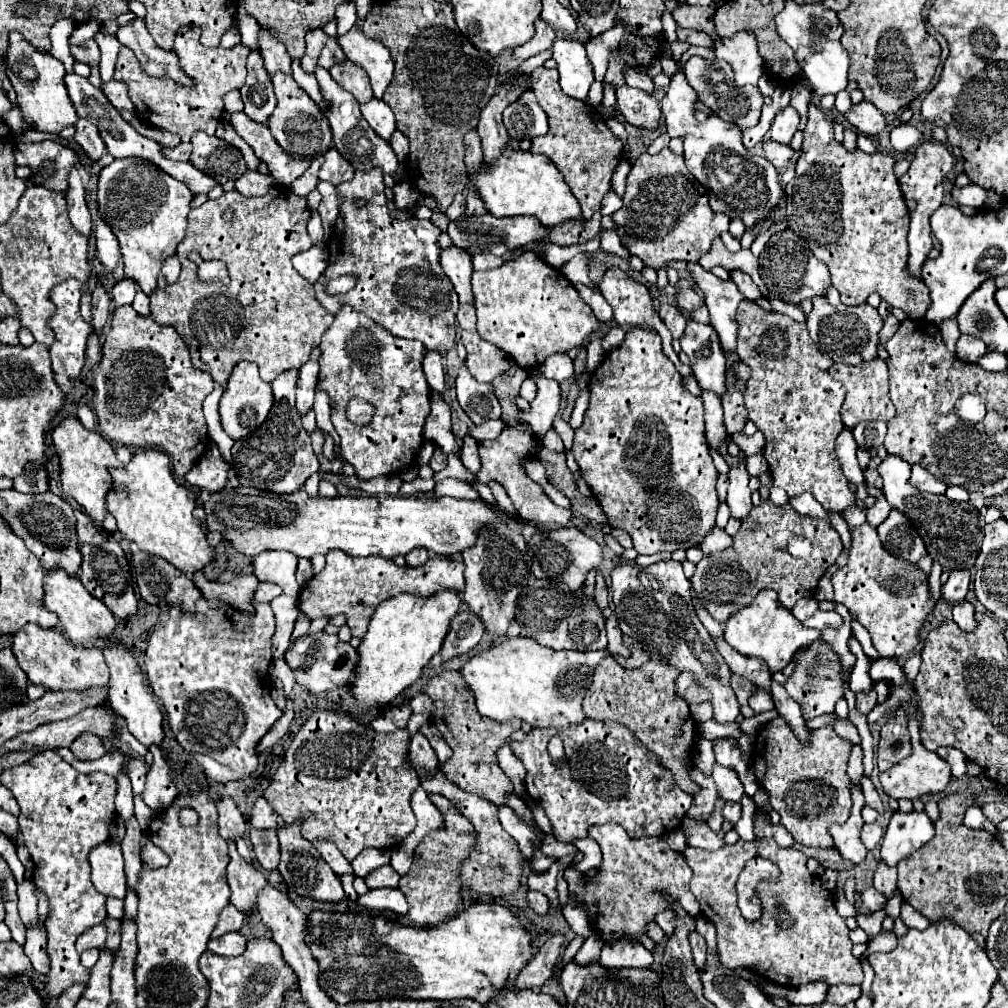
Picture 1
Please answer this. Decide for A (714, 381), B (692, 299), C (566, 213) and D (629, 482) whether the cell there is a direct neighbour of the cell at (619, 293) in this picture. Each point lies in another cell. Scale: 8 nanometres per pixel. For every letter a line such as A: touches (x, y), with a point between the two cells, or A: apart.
A: touches (691, 369)
B: apart
C: apart
D: touches (661, 346)

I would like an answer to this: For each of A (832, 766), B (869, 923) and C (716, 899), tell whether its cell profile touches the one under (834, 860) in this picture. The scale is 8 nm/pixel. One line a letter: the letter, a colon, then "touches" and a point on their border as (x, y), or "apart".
A: touches (813, 847)
B: apart
C: touches (801, 850)

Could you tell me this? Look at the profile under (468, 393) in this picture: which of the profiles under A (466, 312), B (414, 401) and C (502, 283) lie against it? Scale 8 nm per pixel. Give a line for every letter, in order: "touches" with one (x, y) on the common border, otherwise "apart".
A: apart
B: apart
C: apart

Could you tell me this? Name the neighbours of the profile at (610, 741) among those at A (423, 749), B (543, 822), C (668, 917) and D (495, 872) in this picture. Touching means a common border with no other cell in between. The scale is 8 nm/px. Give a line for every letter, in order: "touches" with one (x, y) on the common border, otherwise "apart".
A: apart
B: touches (545, 814)
C: apart
D: apart

